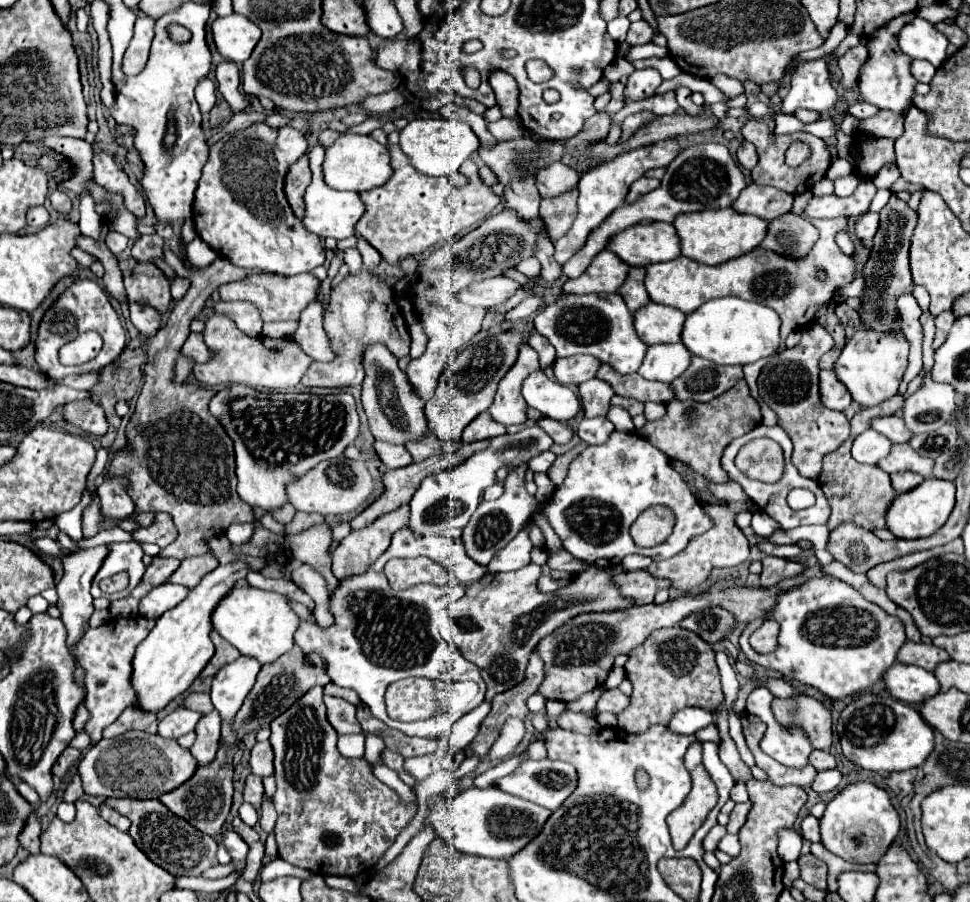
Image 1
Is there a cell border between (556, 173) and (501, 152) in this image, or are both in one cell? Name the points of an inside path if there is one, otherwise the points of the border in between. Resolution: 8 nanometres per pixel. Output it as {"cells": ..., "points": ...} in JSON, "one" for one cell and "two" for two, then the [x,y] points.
{"cells":"two","points":[[542,199],[536,185],[535,174],[537,174],[539,170],[545,169],[547,168],[547,166],[550,166],[555,162],[562,161]]}

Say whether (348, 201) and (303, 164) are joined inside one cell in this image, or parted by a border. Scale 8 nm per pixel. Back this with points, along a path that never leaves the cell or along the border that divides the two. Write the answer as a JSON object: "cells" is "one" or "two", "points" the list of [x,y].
{"cells":"two","points":[[302,219],[305,217],[306,208],[304,195],[306,189],[309,187],[310,181],[312,180],[312,172],[310,169],[310,162],[308,156]]}

